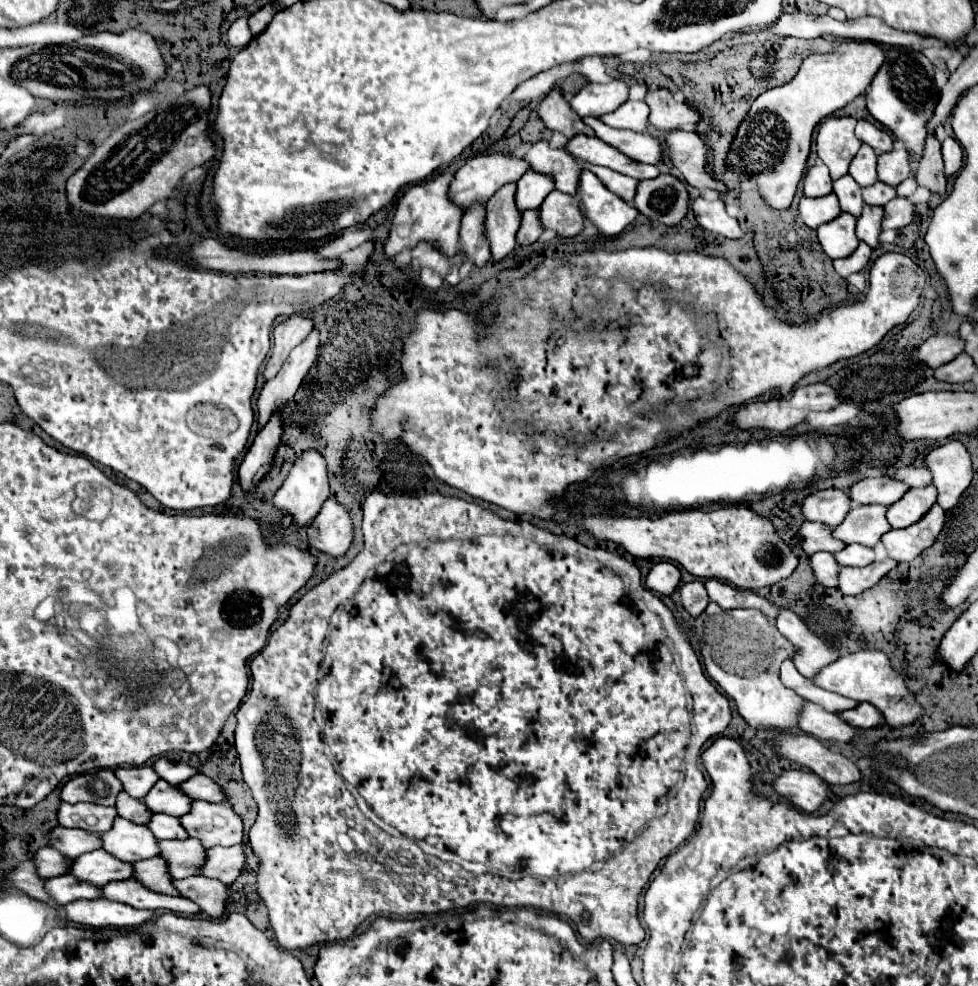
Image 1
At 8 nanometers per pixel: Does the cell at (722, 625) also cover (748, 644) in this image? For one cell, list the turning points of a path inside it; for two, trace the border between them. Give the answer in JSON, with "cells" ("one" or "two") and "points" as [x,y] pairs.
{"cells":"one","points":[[734,636]]}

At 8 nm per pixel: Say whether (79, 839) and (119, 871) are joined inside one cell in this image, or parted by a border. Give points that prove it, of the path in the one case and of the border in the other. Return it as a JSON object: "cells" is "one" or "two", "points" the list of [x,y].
{"cells":"two","points":[[70,859],[75,859],[77,856],[81,856],[81,854],[86,854],[102,847]]}

